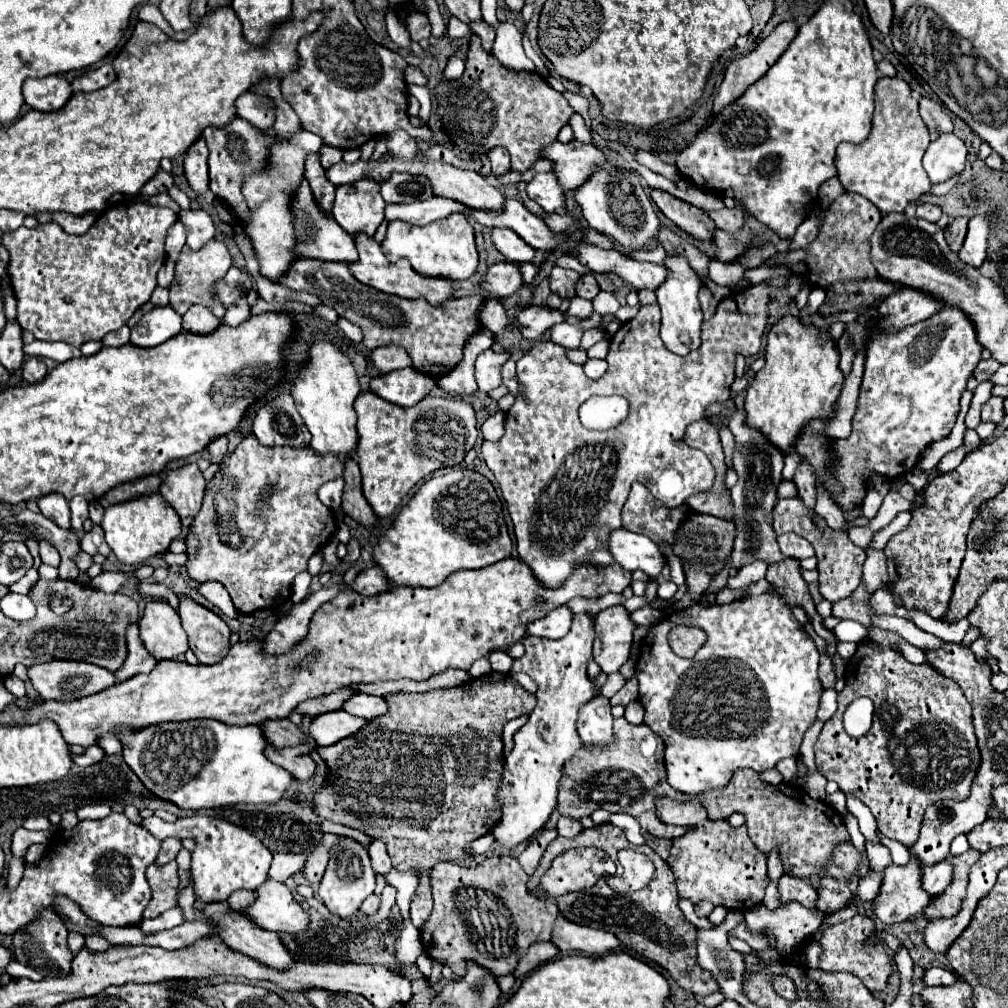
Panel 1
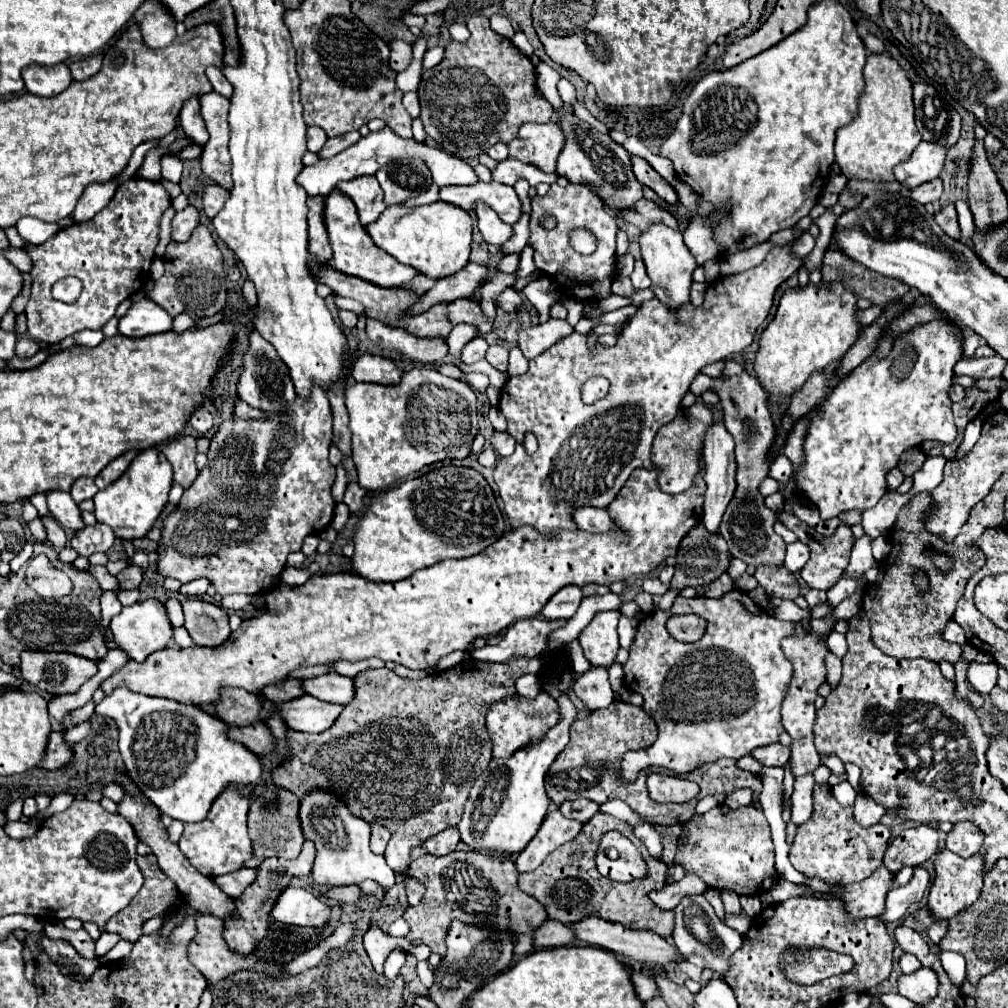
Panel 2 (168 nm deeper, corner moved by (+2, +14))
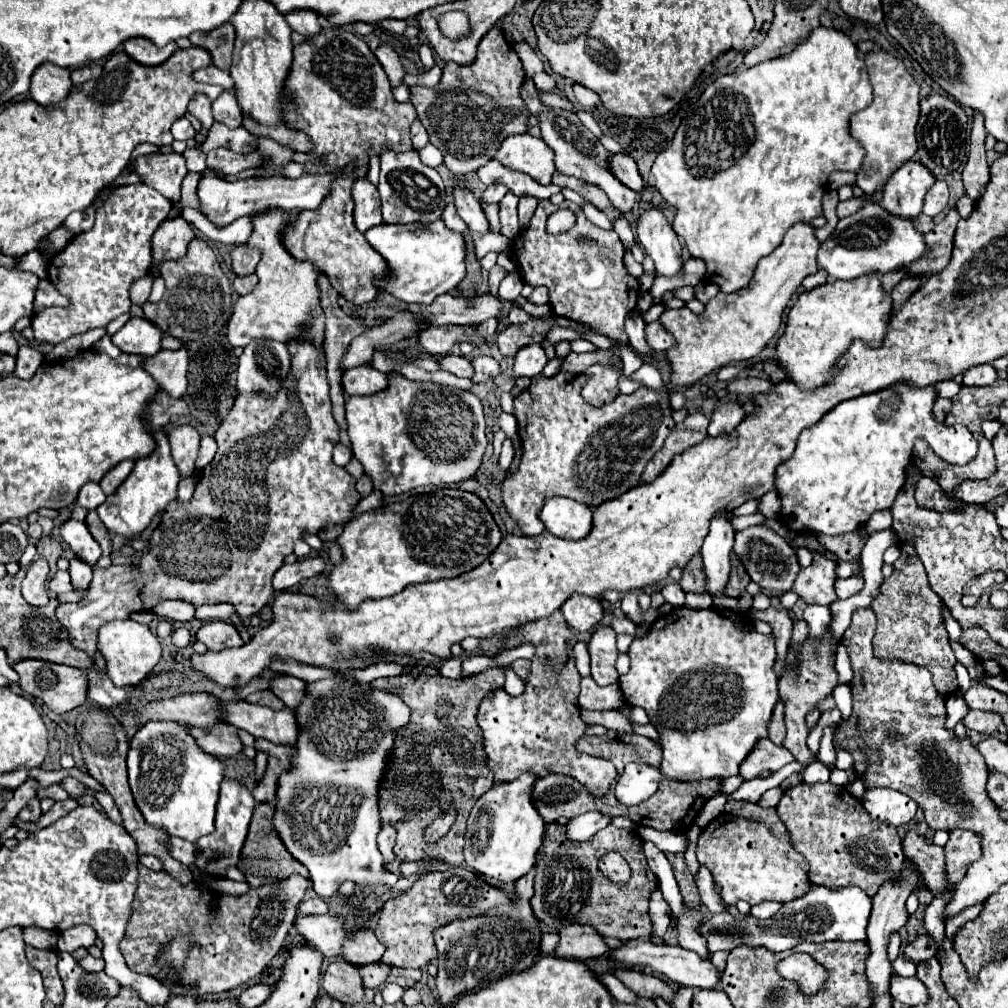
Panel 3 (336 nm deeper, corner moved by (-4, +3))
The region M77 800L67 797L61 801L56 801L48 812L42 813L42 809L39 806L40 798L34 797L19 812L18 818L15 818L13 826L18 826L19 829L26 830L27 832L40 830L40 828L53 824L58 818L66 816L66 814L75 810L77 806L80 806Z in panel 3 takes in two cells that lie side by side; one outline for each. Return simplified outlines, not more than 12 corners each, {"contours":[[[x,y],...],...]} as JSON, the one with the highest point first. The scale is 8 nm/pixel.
{"contours":[[[34,797],[19,812],[23,822],[37,821],[42,814],[40,798]],[[78,799],[56,801],[37,821],[15,818],[13,826],[27,832],[53,824],[75,810]]]}

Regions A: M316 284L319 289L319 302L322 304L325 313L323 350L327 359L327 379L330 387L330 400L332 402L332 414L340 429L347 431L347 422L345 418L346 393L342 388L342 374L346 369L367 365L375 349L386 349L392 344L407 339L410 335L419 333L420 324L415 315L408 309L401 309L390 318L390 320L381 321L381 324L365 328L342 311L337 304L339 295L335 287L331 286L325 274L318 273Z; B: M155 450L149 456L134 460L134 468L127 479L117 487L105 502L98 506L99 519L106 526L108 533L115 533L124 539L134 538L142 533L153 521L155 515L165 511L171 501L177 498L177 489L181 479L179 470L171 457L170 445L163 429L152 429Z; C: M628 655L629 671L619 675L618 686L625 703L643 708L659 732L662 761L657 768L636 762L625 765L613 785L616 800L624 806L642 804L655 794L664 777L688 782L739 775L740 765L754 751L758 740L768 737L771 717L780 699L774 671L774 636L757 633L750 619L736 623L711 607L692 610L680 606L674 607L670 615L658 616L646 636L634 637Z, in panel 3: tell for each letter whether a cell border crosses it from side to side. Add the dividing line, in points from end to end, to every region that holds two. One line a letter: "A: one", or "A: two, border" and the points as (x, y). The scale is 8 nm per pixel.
A: two, border (366, 328), (349, 343), (341, 357), (340, 366), (344, 370)
B: one
C: one

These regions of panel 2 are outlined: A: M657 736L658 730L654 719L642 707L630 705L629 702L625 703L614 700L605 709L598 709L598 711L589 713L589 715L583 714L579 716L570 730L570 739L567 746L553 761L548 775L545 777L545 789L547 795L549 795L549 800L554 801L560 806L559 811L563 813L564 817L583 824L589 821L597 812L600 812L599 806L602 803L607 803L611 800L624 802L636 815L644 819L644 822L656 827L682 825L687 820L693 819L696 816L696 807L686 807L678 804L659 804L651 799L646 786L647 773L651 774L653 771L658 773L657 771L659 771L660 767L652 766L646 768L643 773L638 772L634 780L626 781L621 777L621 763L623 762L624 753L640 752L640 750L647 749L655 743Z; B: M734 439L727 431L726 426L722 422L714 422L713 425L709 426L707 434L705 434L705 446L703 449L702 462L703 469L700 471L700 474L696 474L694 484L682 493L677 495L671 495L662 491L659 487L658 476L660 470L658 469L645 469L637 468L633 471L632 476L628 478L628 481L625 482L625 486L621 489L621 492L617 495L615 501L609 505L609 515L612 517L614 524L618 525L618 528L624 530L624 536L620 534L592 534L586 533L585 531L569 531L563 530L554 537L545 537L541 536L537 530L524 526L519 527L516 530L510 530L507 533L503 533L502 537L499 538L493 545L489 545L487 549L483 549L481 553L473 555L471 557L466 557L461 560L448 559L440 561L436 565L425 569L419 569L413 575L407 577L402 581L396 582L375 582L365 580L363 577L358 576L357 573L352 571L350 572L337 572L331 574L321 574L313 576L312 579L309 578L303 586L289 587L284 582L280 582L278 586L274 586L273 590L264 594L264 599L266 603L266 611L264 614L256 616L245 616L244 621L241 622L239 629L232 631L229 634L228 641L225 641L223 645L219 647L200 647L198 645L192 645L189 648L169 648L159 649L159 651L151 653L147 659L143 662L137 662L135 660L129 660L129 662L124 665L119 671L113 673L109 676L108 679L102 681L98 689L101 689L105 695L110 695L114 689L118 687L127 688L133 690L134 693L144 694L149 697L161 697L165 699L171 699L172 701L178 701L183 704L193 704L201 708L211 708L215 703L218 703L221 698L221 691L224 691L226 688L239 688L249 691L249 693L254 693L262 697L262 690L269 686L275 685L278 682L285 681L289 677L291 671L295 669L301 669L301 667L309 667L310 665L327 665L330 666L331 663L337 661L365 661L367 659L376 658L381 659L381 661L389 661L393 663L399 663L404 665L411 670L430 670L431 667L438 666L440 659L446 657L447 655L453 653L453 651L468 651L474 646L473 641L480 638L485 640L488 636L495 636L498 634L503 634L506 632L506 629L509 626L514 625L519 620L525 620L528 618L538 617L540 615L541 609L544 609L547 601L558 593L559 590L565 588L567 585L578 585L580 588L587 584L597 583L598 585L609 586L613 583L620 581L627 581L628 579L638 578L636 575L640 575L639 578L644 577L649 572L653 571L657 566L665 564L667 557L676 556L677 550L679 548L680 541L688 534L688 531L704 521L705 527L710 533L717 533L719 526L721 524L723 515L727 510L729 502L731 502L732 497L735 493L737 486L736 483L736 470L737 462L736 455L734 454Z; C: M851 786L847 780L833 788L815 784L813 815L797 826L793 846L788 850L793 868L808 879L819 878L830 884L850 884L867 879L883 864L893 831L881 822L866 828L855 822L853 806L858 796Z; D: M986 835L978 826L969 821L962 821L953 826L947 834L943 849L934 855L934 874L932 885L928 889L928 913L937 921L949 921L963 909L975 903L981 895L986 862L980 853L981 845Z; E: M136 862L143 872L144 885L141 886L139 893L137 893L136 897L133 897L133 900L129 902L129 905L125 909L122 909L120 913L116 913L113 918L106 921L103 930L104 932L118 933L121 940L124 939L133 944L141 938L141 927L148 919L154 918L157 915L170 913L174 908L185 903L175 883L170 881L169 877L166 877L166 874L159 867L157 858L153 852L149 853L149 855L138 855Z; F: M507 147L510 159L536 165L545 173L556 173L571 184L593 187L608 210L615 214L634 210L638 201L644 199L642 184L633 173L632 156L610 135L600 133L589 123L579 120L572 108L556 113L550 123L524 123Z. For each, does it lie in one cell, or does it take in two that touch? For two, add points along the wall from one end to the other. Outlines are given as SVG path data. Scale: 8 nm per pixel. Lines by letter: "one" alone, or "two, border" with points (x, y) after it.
A: two, border (559, 805), (566, 799), (572, 800), (582, 796), (599, 805)
B: two, border (703, 469), (705, 490), (702, 504), (702, 519)
C: two, border (832, 788), (831, 794), (840, 804), (852, 807)
D: two, border (944, 847), (965, 857), (979, 852)
E: one
F: two, border (553, 121), (558, 124), (565, 137), (564, 146), (556, 158), (556, 172)

